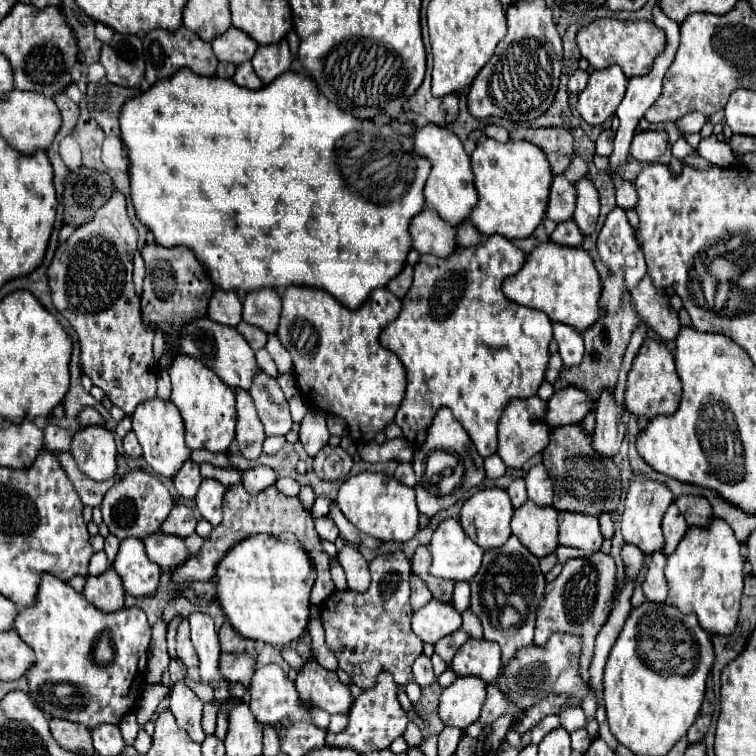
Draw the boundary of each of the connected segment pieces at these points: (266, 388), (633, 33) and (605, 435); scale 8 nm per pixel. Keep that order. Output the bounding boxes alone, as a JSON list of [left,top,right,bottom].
[[249,372,293,436],[577,18,665,78],[593,390,625,456]]

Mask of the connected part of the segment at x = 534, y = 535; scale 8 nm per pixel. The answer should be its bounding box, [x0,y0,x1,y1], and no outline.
[511,500,559,558]

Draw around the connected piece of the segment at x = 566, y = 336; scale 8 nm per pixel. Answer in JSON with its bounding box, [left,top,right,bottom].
[553,324,583,368]

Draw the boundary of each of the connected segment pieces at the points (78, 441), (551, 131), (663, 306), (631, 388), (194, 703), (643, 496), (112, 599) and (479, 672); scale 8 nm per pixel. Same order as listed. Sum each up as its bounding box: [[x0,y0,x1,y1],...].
[[71,426,117,480],[519,128,575,174],[631,276,681,340],[625,338,681,420],[169,682,205,742],[621,474,673,554],[83,566,125,612],[451,640,501,684]]

